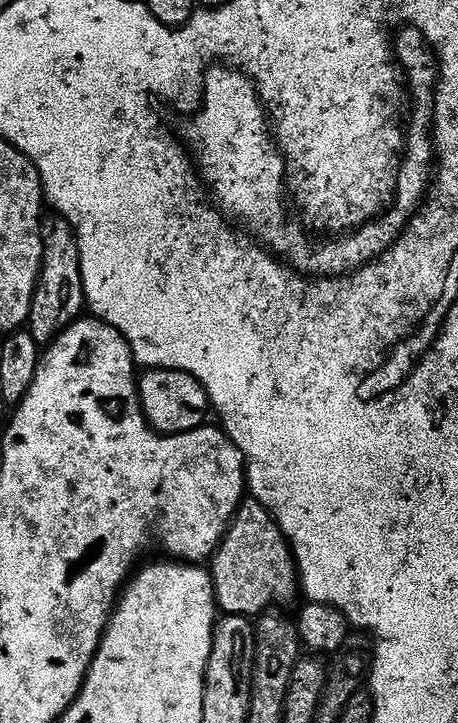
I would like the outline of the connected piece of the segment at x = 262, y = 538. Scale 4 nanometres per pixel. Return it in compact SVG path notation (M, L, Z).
M251 498L245 499L236 511L236 515L232 517L231 525L224 533L215 556L211 557L210 571L217 609L221 613L233 616L259 617L265 610L271 609L268 608L271 604L288 604L295 598L296 592L298 596L301 591L300 573L296 560L292 557L291 544L276 525L274 517L257 500Z

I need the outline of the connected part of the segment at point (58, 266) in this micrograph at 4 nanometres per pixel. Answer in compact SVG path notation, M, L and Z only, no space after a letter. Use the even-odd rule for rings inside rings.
M63 218L55 219L43 225L44 261L40 267L40 280L36 284L36 293L32 299L32 309L26 325L26 331L34 338L34 342L41 346L51 344L86 312L82 266L76 235L72 233L72 227Z

